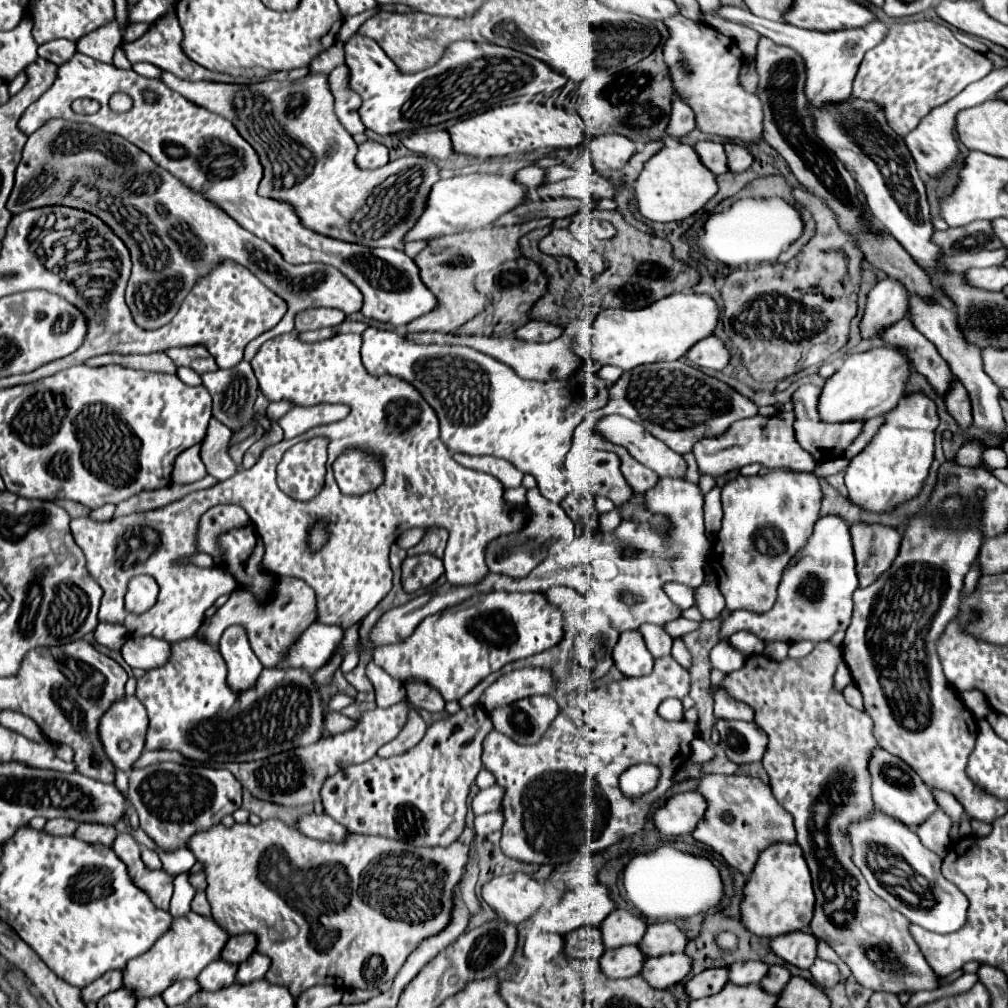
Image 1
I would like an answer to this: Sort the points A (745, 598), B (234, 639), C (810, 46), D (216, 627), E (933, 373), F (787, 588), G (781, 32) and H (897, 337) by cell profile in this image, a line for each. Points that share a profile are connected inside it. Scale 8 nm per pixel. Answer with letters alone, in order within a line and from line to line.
A
B
C G
D
E H
F

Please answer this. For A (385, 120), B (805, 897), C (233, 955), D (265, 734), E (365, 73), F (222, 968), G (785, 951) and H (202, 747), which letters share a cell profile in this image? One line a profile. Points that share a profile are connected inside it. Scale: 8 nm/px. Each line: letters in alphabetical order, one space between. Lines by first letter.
A E
B
C
D H
F
G

